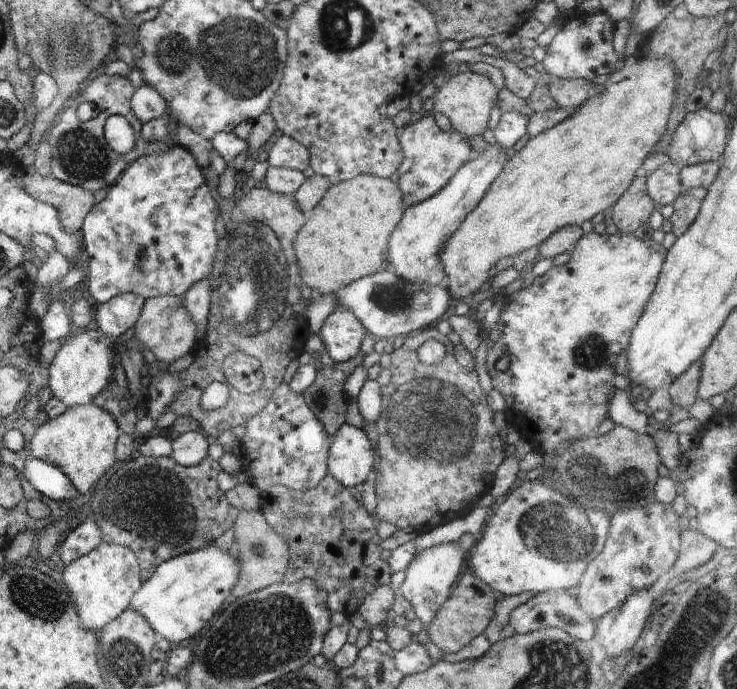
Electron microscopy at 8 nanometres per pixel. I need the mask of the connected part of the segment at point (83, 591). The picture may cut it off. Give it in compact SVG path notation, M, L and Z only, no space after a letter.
M104 541L88 554L65 565L64 584L73 595L78 616L88 630L99 632L130 607L143 583L140 570L140 560L131 548Z

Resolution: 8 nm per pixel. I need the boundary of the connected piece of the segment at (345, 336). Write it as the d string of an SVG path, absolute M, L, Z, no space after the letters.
M340 306L326 317L318 337L334 363L346 362L356 356L367 334L364 325L353 312Z

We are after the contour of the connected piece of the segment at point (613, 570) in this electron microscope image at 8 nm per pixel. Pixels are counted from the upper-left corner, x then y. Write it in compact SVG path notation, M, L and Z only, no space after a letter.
M658 501L646 504L640 508L619 508L618 512L610 518L608 536L602 552L588 564L586 572L582 574L576 586L578 606L582 608L591 620L602 618L606 612L618 608L632 592L650 589L662 576L669 572L678 558L681 547L681 530L678 525L678 516L671 504L661 504Z

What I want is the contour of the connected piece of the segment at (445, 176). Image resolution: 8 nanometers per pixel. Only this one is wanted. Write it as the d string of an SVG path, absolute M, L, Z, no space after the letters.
M433 113L420 118L414 124L408 123L400 134L399 142L404 160L398 167L398 184L404 206L407 207L418 204L442 190L458 172L458 168L475 155L468 140L464 140L459 132L442 131L436 124Z

